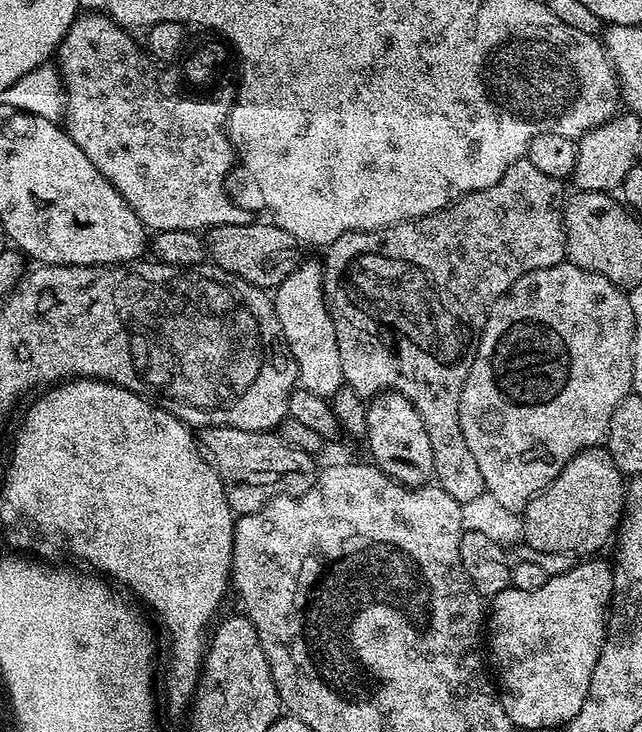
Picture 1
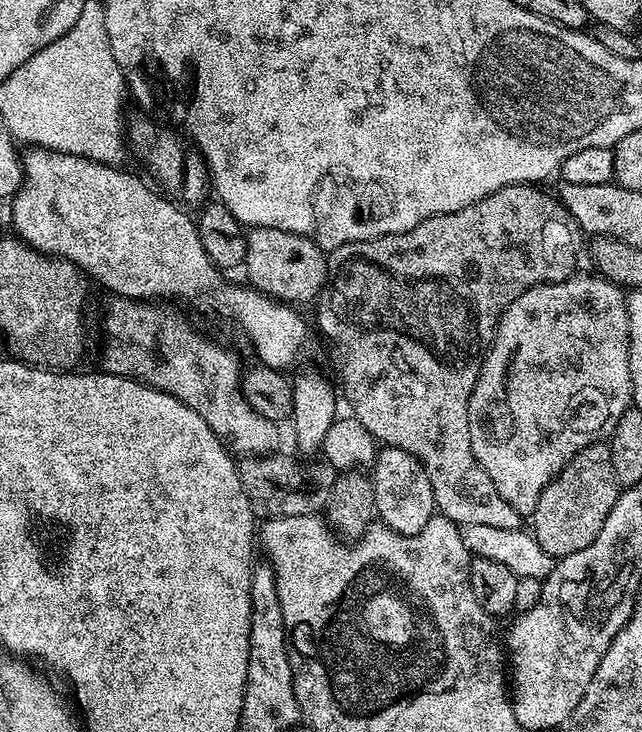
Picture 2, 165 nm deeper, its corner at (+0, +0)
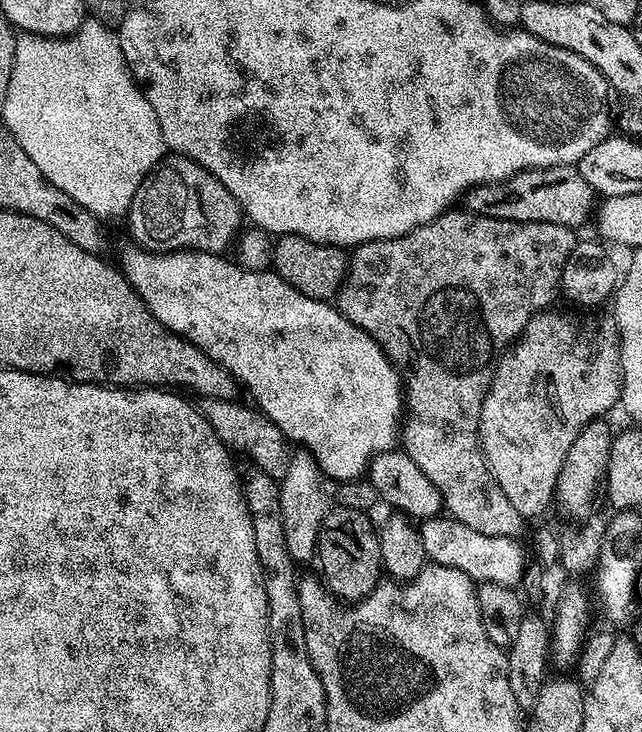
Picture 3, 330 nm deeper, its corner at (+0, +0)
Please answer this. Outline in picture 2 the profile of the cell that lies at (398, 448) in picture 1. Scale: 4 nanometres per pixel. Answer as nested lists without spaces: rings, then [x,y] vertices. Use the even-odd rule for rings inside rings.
[[[381,447],[377,451],[376,463],[372,465],[370,475],[379,523],[393,528],[403,536],[413,536],[437,515],[430,478],[426,478],[426,470],[418,458],[414,458],[414,454],[401,448]]]

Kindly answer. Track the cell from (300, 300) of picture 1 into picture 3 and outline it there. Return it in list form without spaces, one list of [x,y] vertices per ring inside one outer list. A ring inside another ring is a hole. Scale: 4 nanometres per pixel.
[[[296,450],[289,455],[286,478],[279,482],[282,498],[282,530],[286,530],[286,550],[293,560],[303,562],[316,555],[316,543],[324,525],[324,519],[334,507],[334,484],[321,470],[315,457],[307,450]]]

